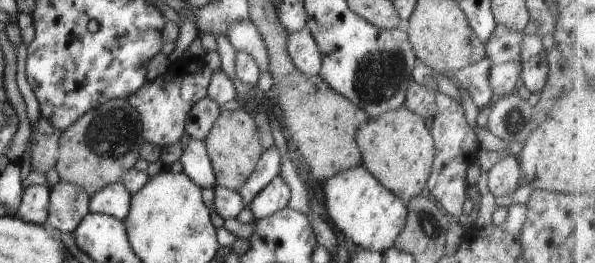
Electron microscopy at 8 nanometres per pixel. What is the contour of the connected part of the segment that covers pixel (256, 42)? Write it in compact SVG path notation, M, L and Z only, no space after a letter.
M246 17L244 21L234 23L226 31L226 37L237 51L246 51L254 57L261 73L268 72L268 51L264 39L260 37L256 25L250 18Z

